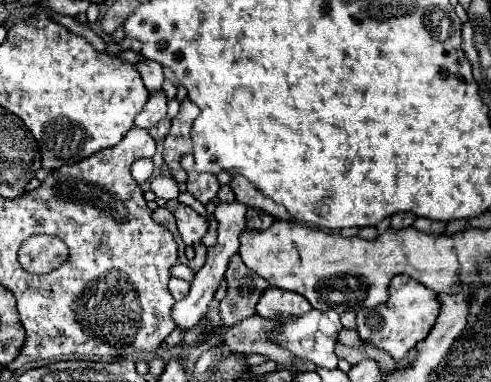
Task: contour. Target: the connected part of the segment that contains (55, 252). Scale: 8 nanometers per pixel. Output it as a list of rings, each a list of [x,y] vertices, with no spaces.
[[[47,235],[29,237],[29,243],[23,243],[19,249],[19,263],[27,267],[33,275],[51,273],[55,267],[61,267],[67,261],[67,245],[61,239]]]

